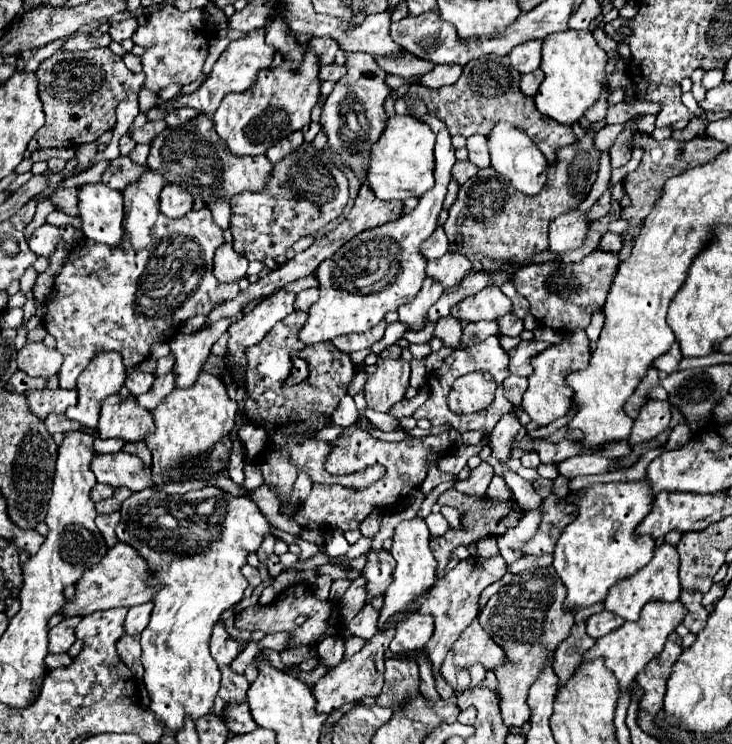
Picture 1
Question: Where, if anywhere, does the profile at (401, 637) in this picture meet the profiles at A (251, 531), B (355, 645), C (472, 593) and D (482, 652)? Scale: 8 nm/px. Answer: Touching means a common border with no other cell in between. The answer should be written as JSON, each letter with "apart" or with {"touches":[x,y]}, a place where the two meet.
{"A":"apart","B":"apart","C":{"touches":[433,626]},"D":"apart"}

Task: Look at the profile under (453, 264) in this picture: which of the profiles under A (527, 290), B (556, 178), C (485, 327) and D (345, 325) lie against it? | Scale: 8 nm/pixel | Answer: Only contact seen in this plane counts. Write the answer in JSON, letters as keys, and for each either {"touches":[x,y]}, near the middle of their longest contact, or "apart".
{"A":"apart","B":{"touches":[461,254]},"C":"apart","D":{"touches":[425,268]}}

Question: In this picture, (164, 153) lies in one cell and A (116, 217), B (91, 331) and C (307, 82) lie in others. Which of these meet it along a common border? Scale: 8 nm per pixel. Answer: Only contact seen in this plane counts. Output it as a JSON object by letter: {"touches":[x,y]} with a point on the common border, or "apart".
{"A":"apart","B":{"touches":[158,172]},"C":{"touches":[226,143]}}

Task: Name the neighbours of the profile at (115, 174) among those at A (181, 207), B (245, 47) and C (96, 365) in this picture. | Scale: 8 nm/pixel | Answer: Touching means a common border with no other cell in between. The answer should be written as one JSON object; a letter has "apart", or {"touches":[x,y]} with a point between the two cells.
{"A":"apart","B":"apart","C":"apart"}

